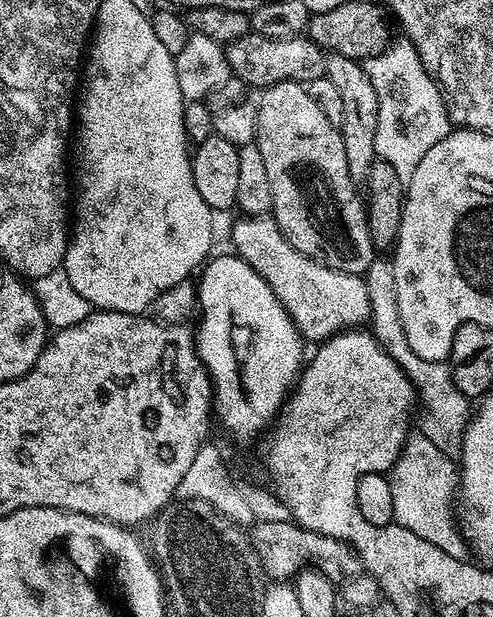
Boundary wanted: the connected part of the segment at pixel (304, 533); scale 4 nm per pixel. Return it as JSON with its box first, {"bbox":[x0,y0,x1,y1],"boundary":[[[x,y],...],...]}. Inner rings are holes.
{"bbox":[248,521,362,583],"boundary":[[[262,521],[248,530],[249,542],[261,560],[261,571],[266,578],[285,583],[297,576],[302,569],[315,568],[334,583],[345,583],[362,572],[361,560],[348,540],[319,535],[307,527],[285,521]],[[273,553],[273,557],[272,557]]]}

